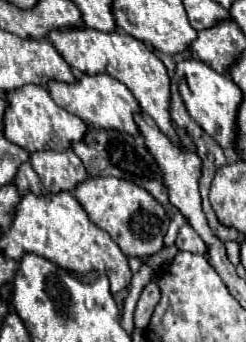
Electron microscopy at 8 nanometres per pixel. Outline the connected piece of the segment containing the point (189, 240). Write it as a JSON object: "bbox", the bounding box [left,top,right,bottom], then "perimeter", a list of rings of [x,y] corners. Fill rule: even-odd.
{"bbox":[175,224,207,254],"perimeter":[[[189,224],[181,226],[177,240],[175,240],[175,246],[179,250],[187,250],[187,252],[193,252],[193,254],[205,254],[207,252],[205,242],[195,234],[195,230]]]}

